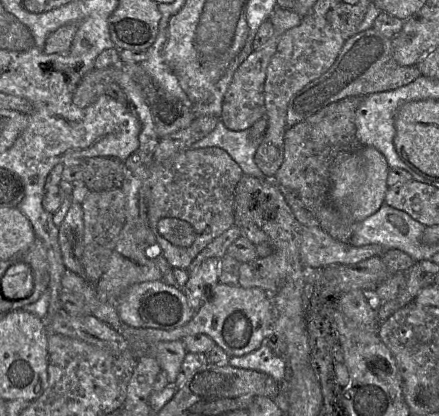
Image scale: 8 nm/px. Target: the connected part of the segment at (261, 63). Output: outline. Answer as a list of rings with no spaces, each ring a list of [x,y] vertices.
[[[275,31],[263,48],[252,52],[239,66],[225,94],[220,120],[234,131],[249,129],[257,120],[266,116],[264,86],[268,65],[276,52],[283,33]]]

